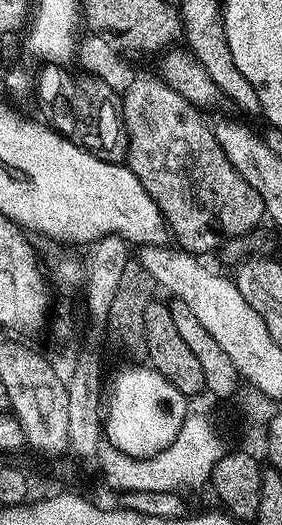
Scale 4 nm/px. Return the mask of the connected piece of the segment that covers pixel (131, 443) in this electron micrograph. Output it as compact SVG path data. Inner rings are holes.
M128 367L125 368L125 370L125 373L117 379L116 386L114 386L112 389L112 402L110 402L109 405L107 402L106 405L106 435L107 438L108 435L110 437L108 441L111 446L115 446L121 449L121 451L125 451L126 454L130 457L151 457L154 454L160 452L160 450L164 449L167 445L172 443L172 441L174 441L176 434L183 425L183 421L189 417L190 408L188 408L188 405L190 405L190 401L189 398L182 395L182 391L178 391L178 387L174 387L174 383L170 383L166 379L162 379L162 375L158 375L155 369L151 367Z

